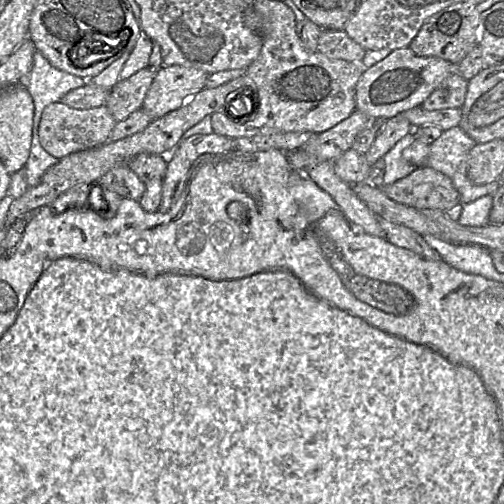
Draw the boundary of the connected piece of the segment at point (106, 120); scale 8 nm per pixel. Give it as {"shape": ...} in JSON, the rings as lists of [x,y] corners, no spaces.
{"shape":[[[55,102],[43,110],[39,125],[39,141],[47,153],[59,160],[69,154],[106,144],[111,140],[111,132],[116,123],[106,106],[77,109],[63,102]]]}

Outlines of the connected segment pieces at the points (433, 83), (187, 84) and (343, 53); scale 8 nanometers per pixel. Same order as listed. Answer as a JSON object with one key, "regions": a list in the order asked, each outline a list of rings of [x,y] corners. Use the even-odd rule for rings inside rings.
{"regions":[[[[399,48],[364,70],[356,85],[356,109],[370,118],[392,118],[421,106],[428,96],[456,71],[456,66],[438,58],[417,56],[409,48]]],[[[180,65],[162,66],[146,94],[141,109],[156,120],[183,106],[206,87],[206,72]]],[[[321,29],[318,51],[332,59],[362,63],[366,50],[344,30]]]]}

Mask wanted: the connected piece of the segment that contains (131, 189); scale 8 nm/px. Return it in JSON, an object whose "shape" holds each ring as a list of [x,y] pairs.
{"shape":[[[117,166],[104,174],[102,186],[123,198],[139,201],[146,185],[128,166]]]}

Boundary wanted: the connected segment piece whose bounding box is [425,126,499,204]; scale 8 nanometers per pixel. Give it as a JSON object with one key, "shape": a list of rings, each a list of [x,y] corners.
{"shape":[[[458,126],[442,132],[441,136],[429,145],[429,154],[425,166],[431,167],[448,176],[460,195],[460,203],[467,204],[484,195],[494,195],[498,189],[498,182],[477,185],[466,174],[466,160],[470,150],[476,142]]]}

